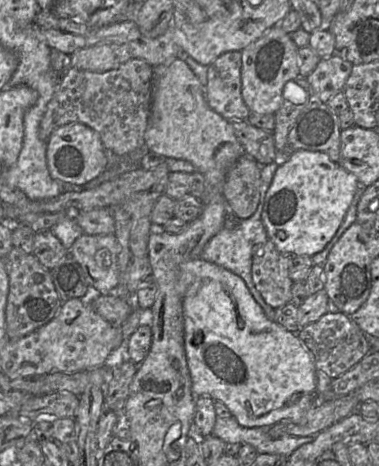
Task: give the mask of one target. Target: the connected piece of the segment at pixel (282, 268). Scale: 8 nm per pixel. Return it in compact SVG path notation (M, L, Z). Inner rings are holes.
M268 239L253 256L252 280L264 301L274 309L291 302L293 281L289 276L291 256L282 254Z

